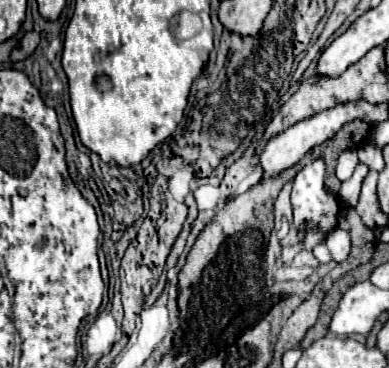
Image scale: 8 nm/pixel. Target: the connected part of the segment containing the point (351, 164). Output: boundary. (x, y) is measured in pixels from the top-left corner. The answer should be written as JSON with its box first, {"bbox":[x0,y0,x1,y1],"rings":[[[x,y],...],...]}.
{"bbox":[337,149,359,181],"rings":[[[355,149],[343,151],[341,157],[339,157],[339,163],[337,163],[337,179],[339,179],[339,181],[351,179],[357,163],[359,163],[359,159],[357,159],[357,151],[355,151]]]}

